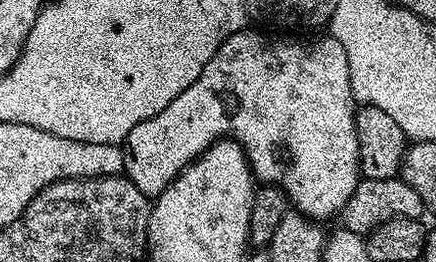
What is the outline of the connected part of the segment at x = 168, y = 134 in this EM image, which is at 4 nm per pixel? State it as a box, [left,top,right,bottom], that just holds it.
[122,29,362,220]

